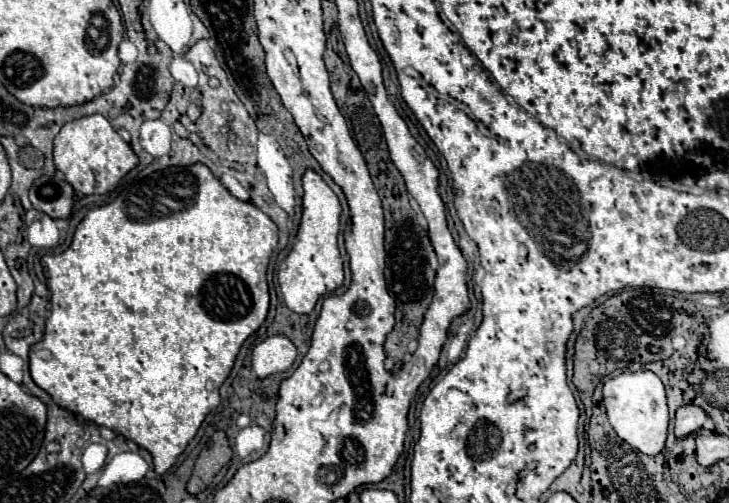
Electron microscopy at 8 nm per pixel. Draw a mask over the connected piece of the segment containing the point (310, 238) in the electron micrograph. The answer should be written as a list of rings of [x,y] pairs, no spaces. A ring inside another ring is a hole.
[[[306,170],[304,174],[304,198],[302,198],[302,220],[296,234],[296,242],[290,254],[284,260],[284,268],[278,272],[278,284],[284,296],[284,302],[290,310],[298,314],[308,314],[314,310],[316,302],[334,292],[344,282],[342,258],[338,252],[338,224],[340,224],[340,202],[332,188],[314,172]]]

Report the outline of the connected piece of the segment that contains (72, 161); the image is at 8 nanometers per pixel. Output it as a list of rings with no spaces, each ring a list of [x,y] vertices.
[[[92,114],[80,120],[66,122],[58,136],[54,138],[54,166],[72,184],[76,192],[82,194],[106,194],[116,188],[116,184],[138,164],[138,156],[132,146],[120,138],[112,124],[100,116]]]

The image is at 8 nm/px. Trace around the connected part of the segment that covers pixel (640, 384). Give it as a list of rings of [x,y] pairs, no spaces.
[[[634,372],[634,374],[620,374],[604,382],[604,406],[608,412],[608,420],[616,434],[640,450],[642,454],[656,456],[662,452],[666,444],[668,432],[668,406],[664,384],[652,372]]]

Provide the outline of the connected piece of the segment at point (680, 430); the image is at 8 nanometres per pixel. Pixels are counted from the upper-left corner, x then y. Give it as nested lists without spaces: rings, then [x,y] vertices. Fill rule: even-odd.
[[[682,406],[676,412],[676,436],[684,438],[702,428],[706,414],[698,406]]]

